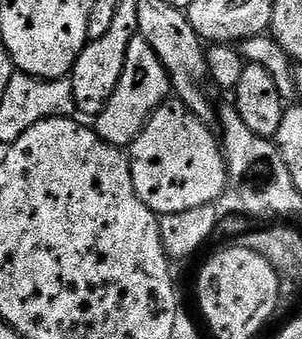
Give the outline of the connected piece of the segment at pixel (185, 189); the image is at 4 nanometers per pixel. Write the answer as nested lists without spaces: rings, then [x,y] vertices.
[[[177,101],[161,103],[154,110],[146,127],[138,135],[136,142],[129,148],[130,172],[136,185],[136,193],[148,209],[161,217],[172,213],[184,213],[188,209],[200,209],[212,201],[223,198],[228,191],[226,159],[222,156],[219,140],[210,132],[211,128],[202,123],[196,116]]]

